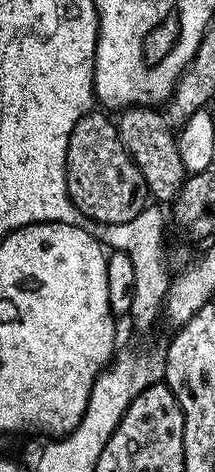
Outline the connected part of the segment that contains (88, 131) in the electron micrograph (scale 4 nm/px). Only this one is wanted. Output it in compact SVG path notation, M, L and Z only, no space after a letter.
M103 110L87 112L73 126L67 147L67 193L88 221L97 224L127 224L149 203L145 178L119 140L114 119Z

